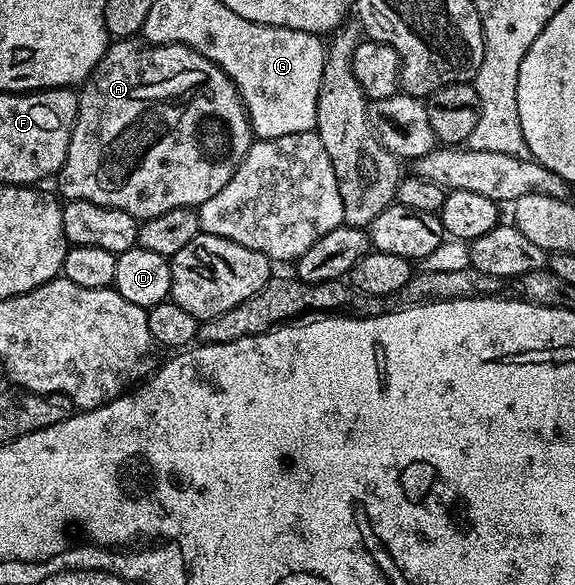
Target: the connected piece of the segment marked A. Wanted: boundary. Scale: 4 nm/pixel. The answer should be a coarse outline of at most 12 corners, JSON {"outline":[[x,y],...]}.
{"outline":[[109,43],[58,173],[140,222],[196,208],[254,143],[185,44]]}

